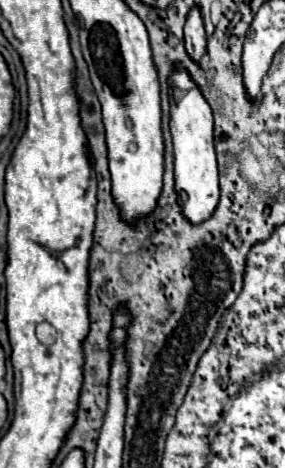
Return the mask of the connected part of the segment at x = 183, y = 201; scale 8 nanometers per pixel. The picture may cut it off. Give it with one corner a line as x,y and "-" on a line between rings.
184,68
172,70
170,78
170,134
174,144
174,180
180,208
192,224
204,222
218,206
218,164
214,152
212,110
198,84

